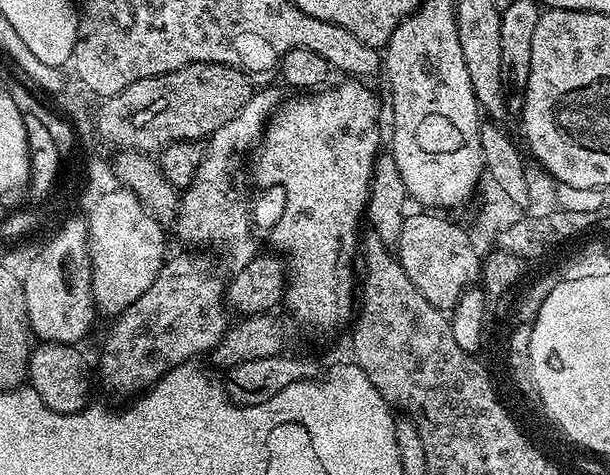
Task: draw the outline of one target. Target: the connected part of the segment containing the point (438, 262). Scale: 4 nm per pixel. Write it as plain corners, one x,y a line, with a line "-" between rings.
417,211
421,213
410,212
403,223
403,231
399,235
396,243
395,256
401,262
403,271
407,271
407,279
419,287
419,295
431,303
431,307
442,311
451,311
459,303
459,299
469,289
478,284
482,276
483,257
473,250
473,245
469,242
469,237
453,221
448,221
448,216
438,215
433,211

